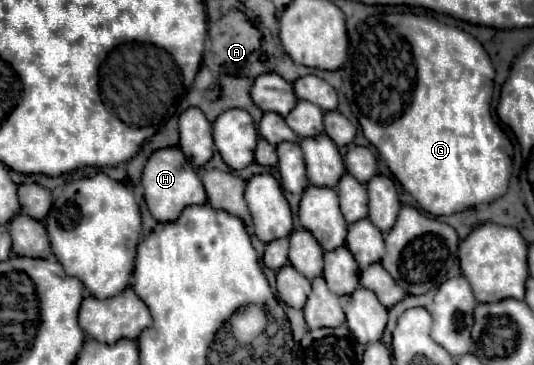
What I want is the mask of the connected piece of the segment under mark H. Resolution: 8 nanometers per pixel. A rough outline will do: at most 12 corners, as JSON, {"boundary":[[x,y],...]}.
{"boundary":[[160,148],[142,170],[146,206],[172,222],[206,202],[180,148]]}

